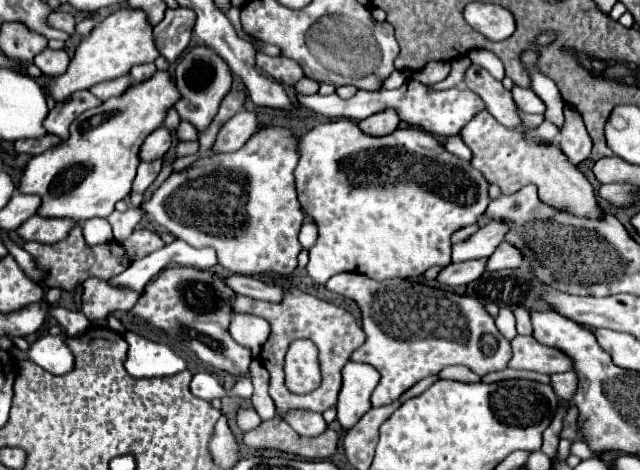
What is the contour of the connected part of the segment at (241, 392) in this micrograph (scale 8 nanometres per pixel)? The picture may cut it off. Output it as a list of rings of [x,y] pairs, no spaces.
[[[249,377],[235,379],[235,385],[233,385],[233,389],[231,389],[231,395],[241,397],[241,399],[249,399],[249,397],[253,395],[253,385],[251,385],[251,379],[249,379]]]

